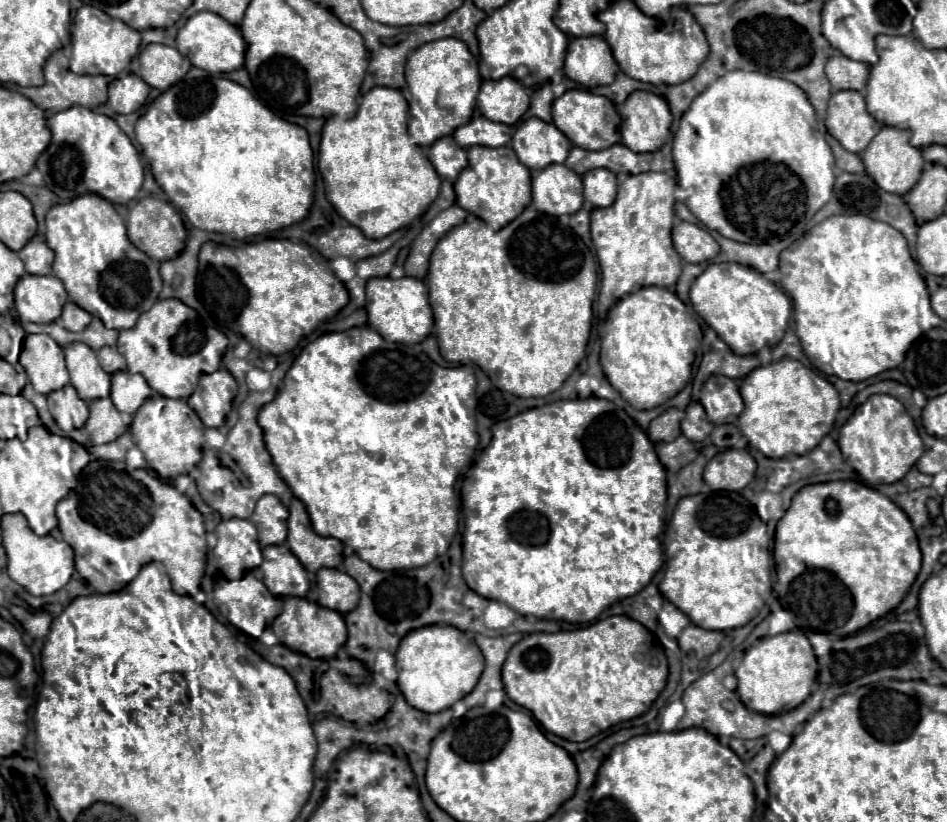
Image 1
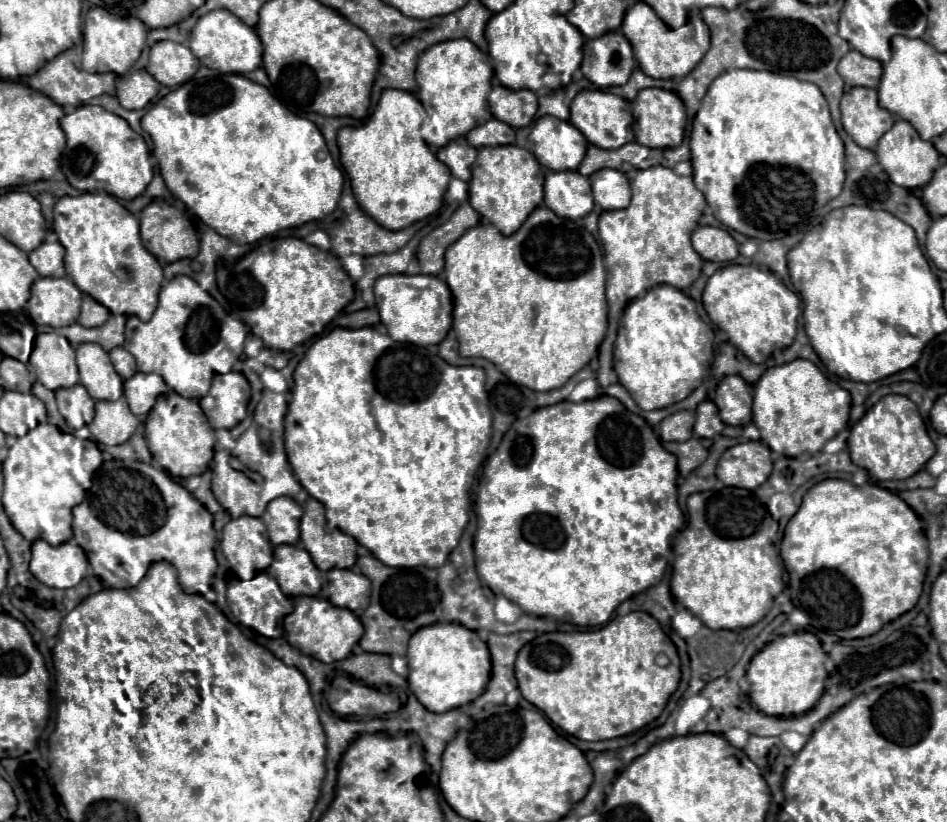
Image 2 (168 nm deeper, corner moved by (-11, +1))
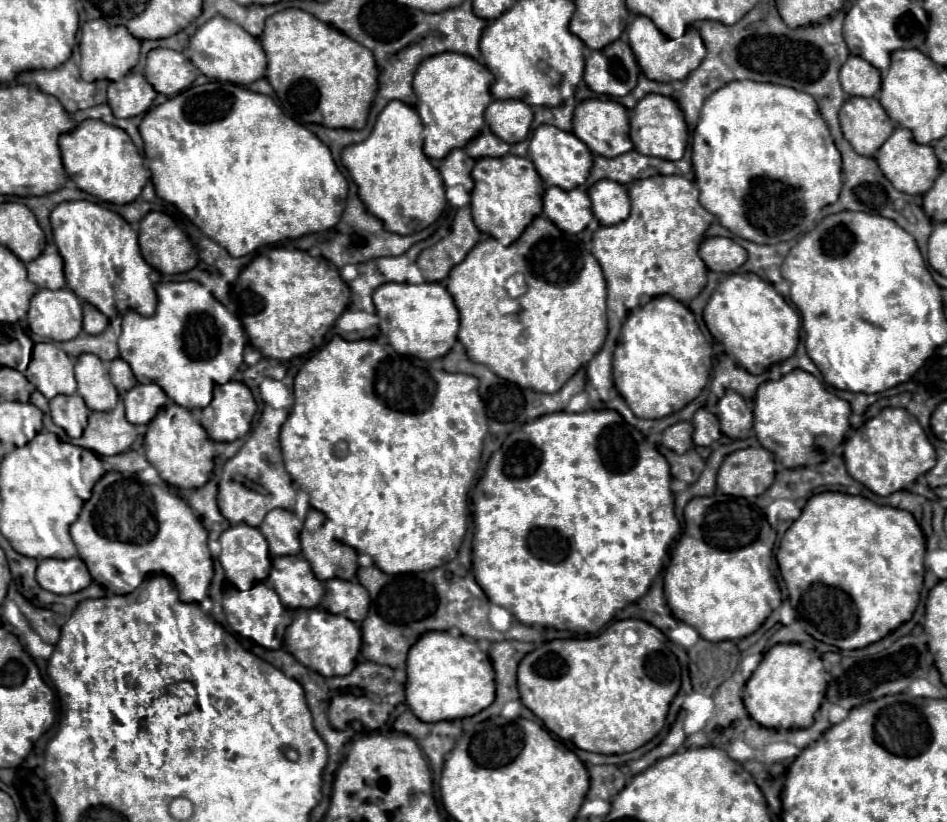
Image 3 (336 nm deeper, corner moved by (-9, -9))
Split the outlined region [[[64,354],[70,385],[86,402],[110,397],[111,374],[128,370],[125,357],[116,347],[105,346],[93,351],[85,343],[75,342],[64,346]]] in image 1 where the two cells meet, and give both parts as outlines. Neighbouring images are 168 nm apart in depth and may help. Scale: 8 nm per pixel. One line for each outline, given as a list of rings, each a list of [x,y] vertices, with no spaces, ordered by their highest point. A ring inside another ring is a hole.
[[[75,342],[64,346],[70,385],[75,387],[80,399],[86,402],[99,397],[110,397],[111,374],[103,371],[97,362],[96,351],[85,343]]]
[[[103,347],[96,351],[97,362],[101,364],[106,373],[116,373],[116,371],[126,371],[127,363],[125,357],[121,355],[116,347]]]

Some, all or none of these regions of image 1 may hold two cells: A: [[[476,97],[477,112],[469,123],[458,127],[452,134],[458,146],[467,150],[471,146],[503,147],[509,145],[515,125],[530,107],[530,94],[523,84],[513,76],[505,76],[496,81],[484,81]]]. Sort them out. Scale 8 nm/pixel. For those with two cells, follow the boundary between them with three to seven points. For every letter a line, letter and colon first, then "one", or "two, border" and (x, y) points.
A: two, border (476, 112), (481, 113), (490, 120), (514, 126)

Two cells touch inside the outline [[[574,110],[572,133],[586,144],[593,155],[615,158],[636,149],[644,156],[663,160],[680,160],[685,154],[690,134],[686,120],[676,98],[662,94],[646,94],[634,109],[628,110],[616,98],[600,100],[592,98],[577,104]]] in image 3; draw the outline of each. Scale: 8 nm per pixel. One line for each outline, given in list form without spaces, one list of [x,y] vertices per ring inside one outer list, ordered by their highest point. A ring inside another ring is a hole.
[[[646,94],[634,109],[629,111],[630,141],[633,149],[644,156],[653,156],[663,160],[680,160],[685,154],[690,134],[686,127],[686,120],[676,98],[662,94]]]
[[[592,98],[577,104],[574,110],[572,133],[586,144],[593,155],[615,158],[629,150],[633,150],[630,141],[629,111],[619,104],[616,98],[612,100],[600,100]]]

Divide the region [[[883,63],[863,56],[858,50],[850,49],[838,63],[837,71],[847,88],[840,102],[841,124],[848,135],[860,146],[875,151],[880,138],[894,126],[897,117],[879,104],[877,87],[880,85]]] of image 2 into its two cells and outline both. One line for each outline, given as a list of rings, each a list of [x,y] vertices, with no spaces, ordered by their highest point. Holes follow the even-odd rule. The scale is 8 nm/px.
[[[850,49],[838,63],[837,71],[847,87],[877,89],[880,85],[883,63],[863,56],[858,50]]]
[[[847,87],[840,102],[840,113],[845,132],[858,146],[872,151],[898,119],[880,106],[877,89],[866,87]]]

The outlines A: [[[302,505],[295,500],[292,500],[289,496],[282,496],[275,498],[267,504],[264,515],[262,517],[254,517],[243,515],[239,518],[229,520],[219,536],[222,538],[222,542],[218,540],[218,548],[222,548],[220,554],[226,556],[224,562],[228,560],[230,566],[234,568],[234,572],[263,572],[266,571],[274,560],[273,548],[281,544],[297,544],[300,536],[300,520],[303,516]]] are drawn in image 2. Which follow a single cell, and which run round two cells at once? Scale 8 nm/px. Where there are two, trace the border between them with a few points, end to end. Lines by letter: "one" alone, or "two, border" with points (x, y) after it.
A: two, border (261, 517), (260, 519), (267, 531), (267, 538), (273, 547)

